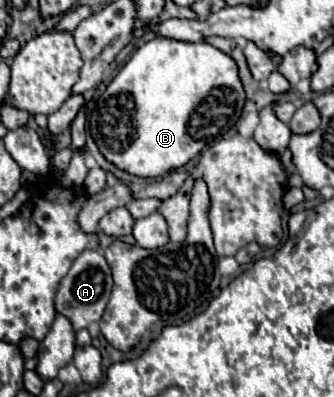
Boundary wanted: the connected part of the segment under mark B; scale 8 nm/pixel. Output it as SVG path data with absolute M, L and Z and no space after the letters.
M155 37L143 43L107 85L89 117L99 151L119 169L139 177L161 177L221 139L245 105L235 61L209 43Z

